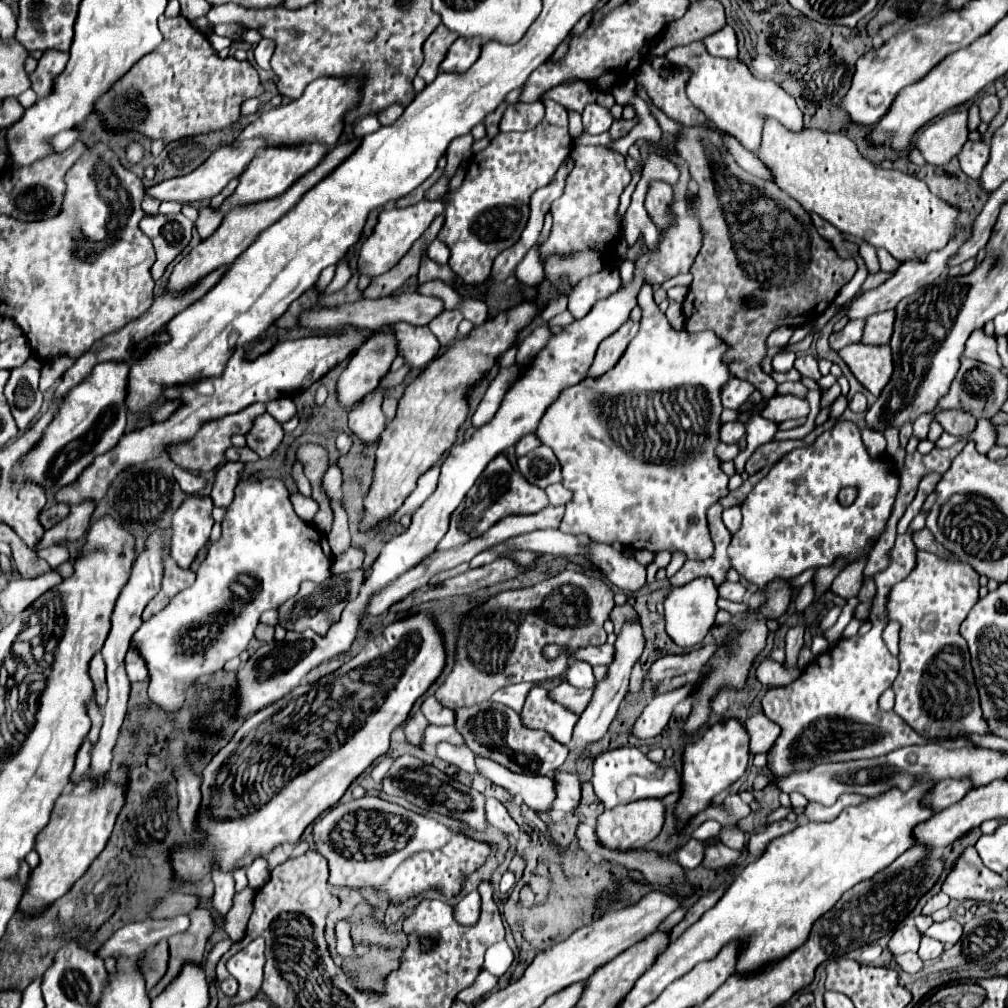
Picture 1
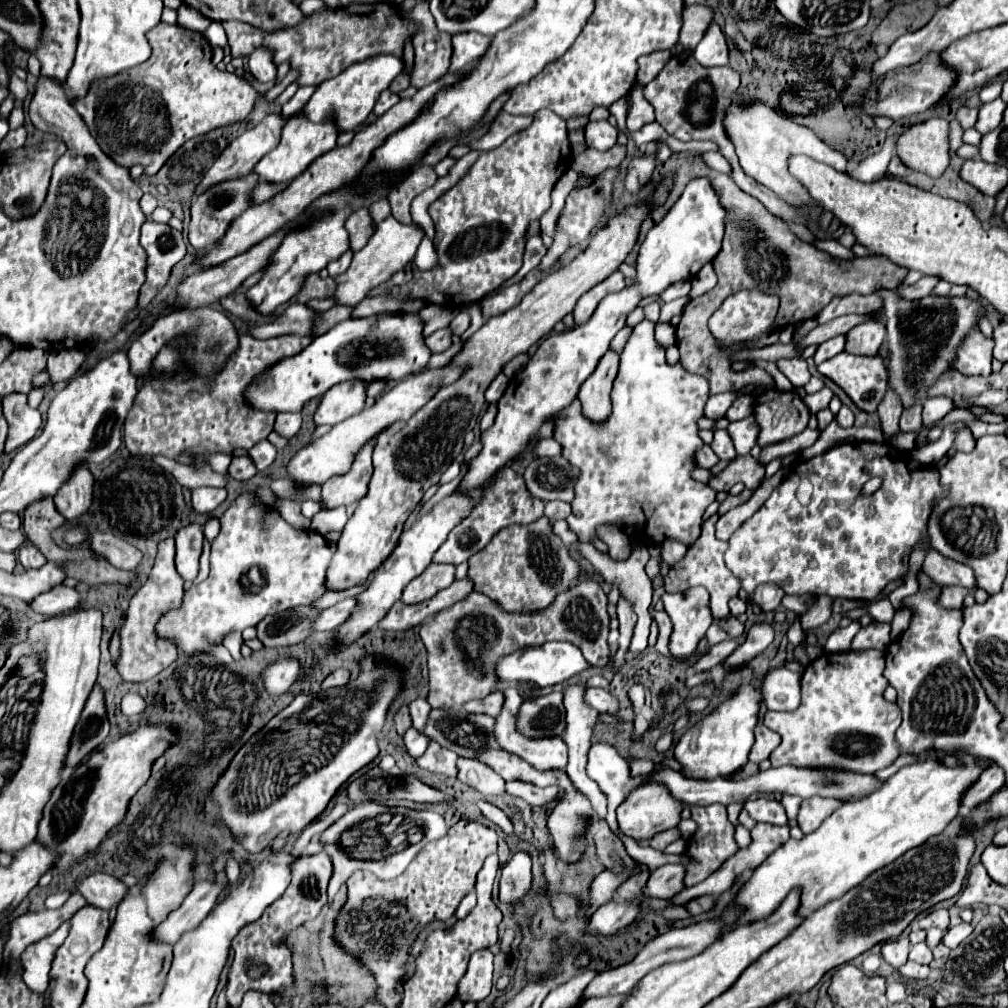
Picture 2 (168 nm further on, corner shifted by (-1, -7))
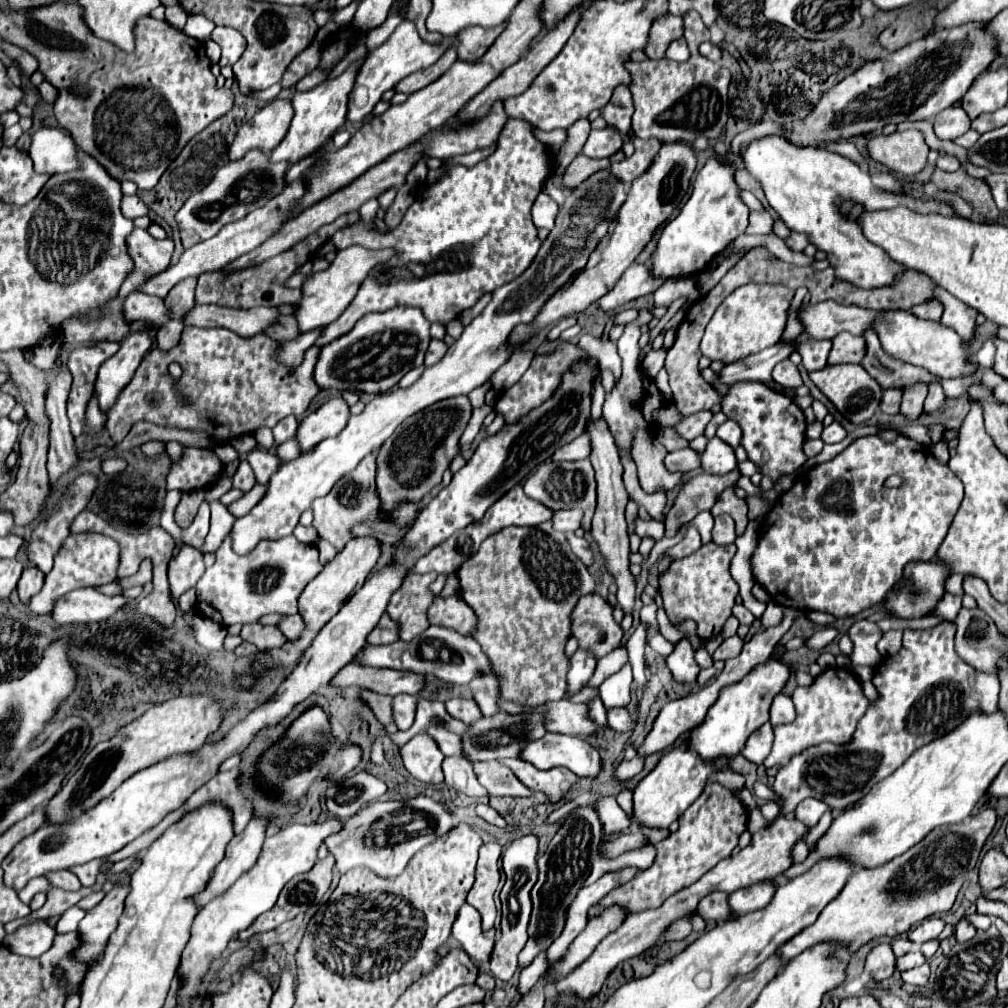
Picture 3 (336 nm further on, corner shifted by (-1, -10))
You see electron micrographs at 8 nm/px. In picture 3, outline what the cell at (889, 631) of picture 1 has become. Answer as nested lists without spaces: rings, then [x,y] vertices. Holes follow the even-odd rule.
[[[946,594],[940,602],[942,604],[938,606],[938,610],[934,614],[942,616],[944,620],[952,620],[962,608],[962,596],[956,596],[956,594]]]

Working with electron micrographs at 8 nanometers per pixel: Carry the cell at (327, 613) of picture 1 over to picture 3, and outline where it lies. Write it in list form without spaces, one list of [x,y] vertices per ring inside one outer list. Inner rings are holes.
[[[260,624],[242,626],[240,638],[254,644],[260,652],[282,646],[286,642],[286,636],[276,626],[260,626]]]

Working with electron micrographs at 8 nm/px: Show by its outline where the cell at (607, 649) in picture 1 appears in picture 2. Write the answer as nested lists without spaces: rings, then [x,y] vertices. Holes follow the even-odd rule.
[[[544,643],[544,645],[536,645],[536,647],[526,647],[520,649],[508,657],[504,657],[498,663],[498,677],[502,681],[534,681],[540,687],[548,687],[548,685],[558,685],[568,681],[570,677],[586,671],[590,667],[590,663],[586,663],[582,651],[578,647],[574,647],[572,643]]]

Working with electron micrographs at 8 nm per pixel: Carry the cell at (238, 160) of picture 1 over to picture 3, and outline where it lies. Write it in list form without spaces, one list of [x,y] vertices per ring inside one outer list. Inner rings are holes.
[[[272,100],[262,110],[258,110],[250,120],[246,120],[230,146],[230,160],[242,158],[246,152],[260,148],[272,152],[288,132],[290,120],[294,116],[290,100]]]

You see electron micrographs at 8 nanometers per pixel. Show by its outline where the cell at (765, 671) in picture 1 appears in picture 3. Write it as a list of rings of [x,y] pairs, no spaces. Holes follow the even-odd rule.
[[[784,692],[778,694],[772,702],[772,708],[770,708],[770,724],[772,726],[790,724],[790,722],[794,722],[794,718],[796,718],[796,712],[794,712],[792,698],[786,696]]]

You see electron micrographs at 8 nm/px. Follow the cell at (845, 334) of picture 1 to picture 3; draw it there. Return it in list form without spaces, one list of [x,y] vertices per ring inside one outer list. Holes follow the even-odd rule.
[[[806,340],[800,342],[798,346],[798,354],[802,356],[802,366],[812,372],[812,370],[820,370],[826,366],[828,354],[830,354],[830,340]]]

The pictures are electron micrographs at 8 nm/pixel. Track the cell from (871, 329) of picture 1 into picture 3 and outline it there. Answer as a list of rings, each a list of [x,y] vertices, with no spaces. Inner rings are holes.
[[[836,334],[832,338],[832,350],[828,364],[858,364],[864,358],[866,344],[862,336],[852,336],[852,334]]]

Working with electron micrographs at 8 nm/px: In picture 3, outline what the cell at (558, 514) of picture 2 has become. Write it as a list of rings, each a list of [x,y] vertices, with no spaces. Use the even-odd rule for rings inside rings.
[[[560,510],[552,518],[554,528],[560,530],[560,532],[574,532],[574,530],[578,530],[580,522],[582,522],[582,510]]]

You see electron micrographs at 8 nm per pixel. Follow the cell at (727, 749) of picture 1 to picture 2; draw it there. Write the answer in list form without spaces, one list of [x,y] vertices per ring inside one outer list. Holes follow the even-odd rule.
[[[740,687],[732,699],[724,701],[714,713],[692,725],[674,747],[674,757],[682,765],[682,775],[688,779],[718,779],[742,771],[754,745],[760,701],[762,695],[758,689]]]

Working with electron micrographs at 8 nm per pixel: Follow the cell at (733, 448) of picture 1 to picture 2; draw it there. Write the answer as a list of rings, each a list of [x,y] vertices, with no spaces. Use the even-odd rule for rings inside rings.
[[[704,445],[698,453],[696,453],[696,463],[704,469],[712,469],[718,463],[718,455],[714,455],[710,445]]]

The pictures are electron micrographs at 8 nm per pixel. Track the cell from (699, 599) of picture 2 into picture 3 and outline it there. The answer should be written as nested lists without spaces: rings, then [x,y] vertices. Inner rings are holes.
[[[682,640],[676,644],[676,650],[666,658],[666,666],[670,668],[676,682],[696,684],[700,666],[694,660],[694,650],[688,640]]]

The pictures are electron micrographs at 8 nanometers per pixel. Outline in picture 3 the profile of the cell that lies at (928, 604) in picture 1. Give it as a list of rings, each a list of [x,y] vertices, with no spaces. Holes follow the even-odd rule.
[[[942,622],[936,628],[930,630],[906,630],[904,632],[904,644],[898,654],[884,658],[880,662],[880,670],[874,672],[872,684],[878,692],[878,698],[870,702],[866,714],[858,722],[858,728],[854,732],[854,738],[842,746],[838,744],[822,744],[822,746],[810,746],[810,750],[802,750],[802,754],[796,754],[778,774],[774,780],[774,792],[782,798],[780,814],[786,816],[788,812],[794,812],[794,808],[804,798],[818,798],[826,802],[834,810],[846,810],[848,806],[856,804],[860,798],[864,798],[874,784],[890,776],[902,762],[918,750],[918,746],[924,746],[932,738],[938,738],[940,734],[950,732],[954,726],[958,726],[972,710],[986,710],[994,712],[998,708],[998,678],[992,674],[982,674],[980,670],[974,670],[970,664],[966,664],[954,650],[954,624]]]

